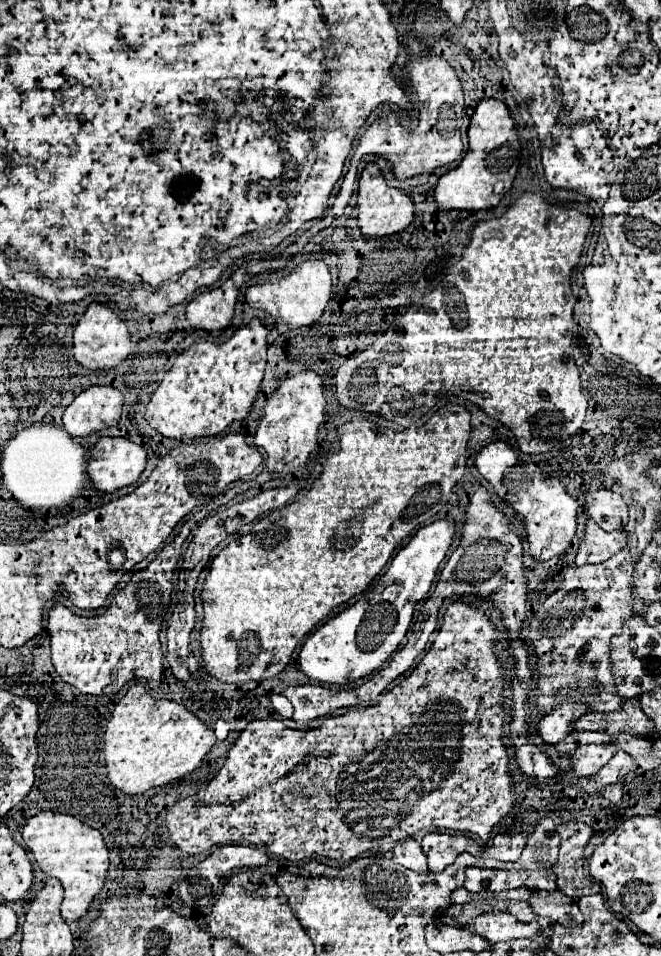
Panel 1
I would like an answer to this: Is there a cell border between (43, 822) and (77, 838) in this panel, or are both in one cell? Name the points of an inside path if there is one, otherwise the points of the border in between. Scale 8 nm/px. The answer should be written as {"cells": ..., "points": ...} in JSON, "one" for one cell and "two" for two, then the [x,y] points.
{"cells":"one","points":[[59,831]]}

